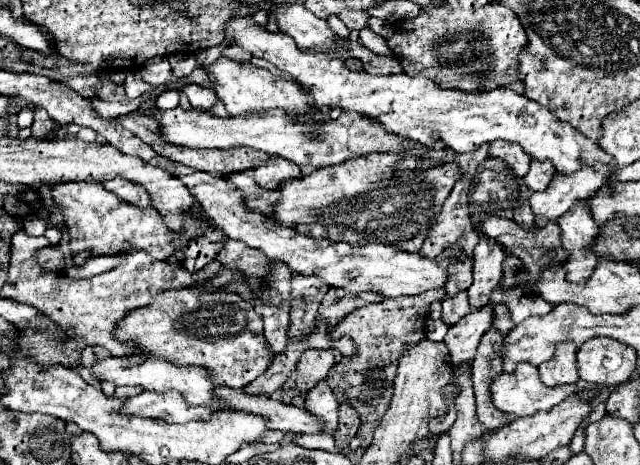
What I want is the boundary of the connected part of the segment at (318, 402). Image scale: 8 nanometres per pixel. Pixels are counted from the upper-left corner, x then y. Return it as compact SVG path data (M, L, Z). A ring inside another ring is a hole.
M319 382L307 396L305 396L305 410L313 412L313 416L321 418L325 424L325 434L335 436L337 430L337 400L327 382Z

